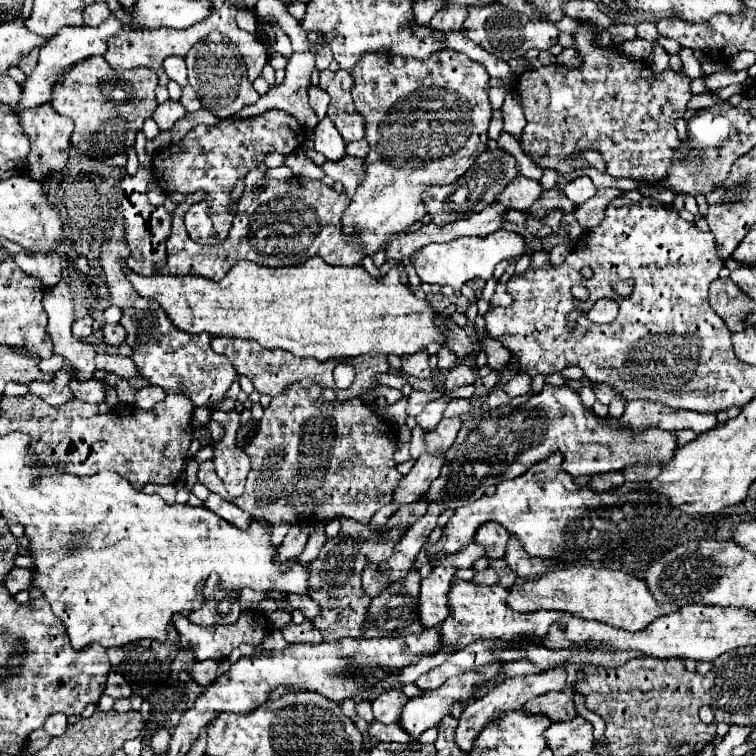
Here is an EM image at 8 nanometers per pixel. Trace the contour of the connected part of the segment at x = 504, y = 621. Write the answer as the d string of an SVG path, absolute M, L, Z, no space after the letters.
M454 580L452 588L448 592L448 608L450 614L442 622L442 634L446 640L458 640L460 646L466 646L474 640L488 640L488 638L504 638L508 640L510 636L522 636L522 634L536 634L542 636L542 632L548 632L550 624L562 616L562 612L548 612L548 610L538 610L538 612L514 612L506 604L508 590L502 586L478 586L474 582L464 582L464 580Z

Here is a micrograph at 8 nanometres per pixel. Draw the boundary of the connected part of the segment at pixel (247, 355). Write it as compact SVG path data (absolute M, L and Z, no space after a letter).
M218 336L218 338L212 338L212 350L216 354L224 354L230 358L230 362L234 364L236 372L238 374L244 374L252 380L256 392L260 394L268 394L268 396L278 396L282 394L290 384L294 382L300 382L304 378L312 378L314 382L318 382L320 386L328 386L328 388L334 388L334 380L332 380L332 370L336 368L336 364L345 363L343 360L326 360L326 362L320 362L320 360L314 360L314 358L294 358L290 352L286 350L266 350L262 348L260 344L254 344L252 340L230 340L226 336Z

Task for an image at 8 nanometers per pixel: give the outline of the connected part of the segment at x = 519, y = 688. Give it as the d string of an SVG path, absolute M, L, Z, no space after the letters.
M554 668L554 670L542 672L542 674L534 674L534 676L516 676L516 678L506 680L506 684L502 684L502 688L492 688L484 698L470 702L466 706L466 710L462 712L462 716L458 720L458 728L454 730L454 740L456 740L458 748L468 754L474 744L474 736L478 736L480 728L486 726L490 718L496 718L498 714L502 714L506 710L520 710L528 700L542 696L546 692L552 692L552 690L564 690L566 686L568 686L566 668Z

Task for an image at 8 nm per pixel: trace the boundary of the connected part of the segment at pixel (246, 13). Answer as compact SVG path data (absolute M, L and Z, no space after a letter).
M238 10L236 24L238 24L238 28L254 34L256 32L256 16L254 16L254 12L252 10Z

